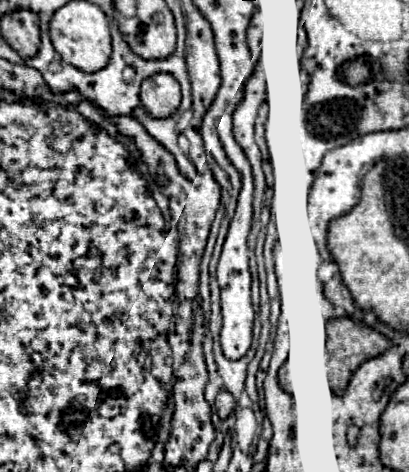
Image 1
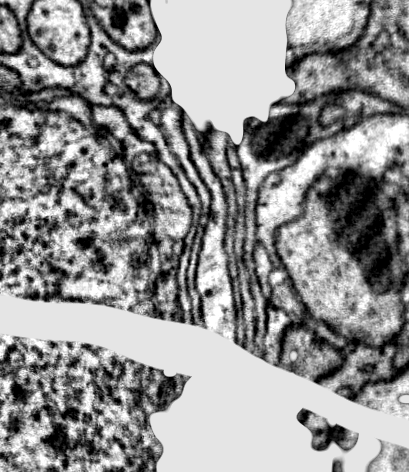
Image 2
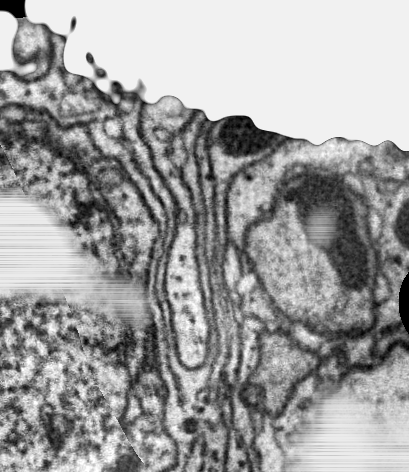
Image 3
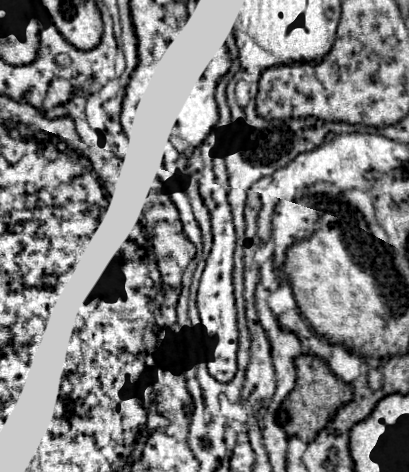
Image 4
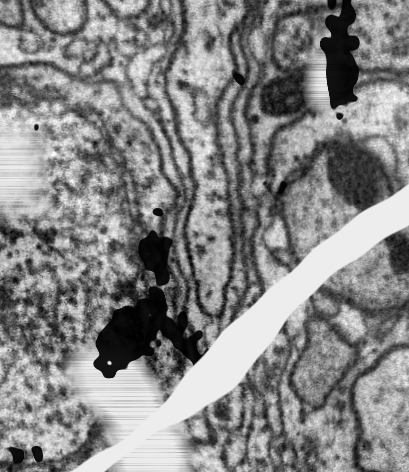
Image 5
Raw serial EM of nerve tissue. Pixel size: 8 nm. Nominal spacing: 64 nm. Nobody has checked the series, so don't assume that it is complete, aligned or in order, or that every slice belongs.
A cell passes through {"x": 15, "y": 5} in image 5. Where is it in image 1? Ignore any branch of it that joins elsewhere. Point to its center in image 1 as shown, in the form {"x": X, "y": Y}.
{"x": 21, "y": 29}

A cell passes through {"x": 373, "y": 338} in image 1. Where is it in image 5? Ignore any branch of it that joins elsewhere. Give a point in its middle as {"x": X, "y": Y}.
{"x": 326, "y": 359}

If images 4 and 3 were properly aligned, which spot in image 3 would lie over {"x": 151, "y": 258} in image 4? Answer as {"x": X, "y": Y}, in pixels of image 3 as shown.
{"x": 113, "y": 244}

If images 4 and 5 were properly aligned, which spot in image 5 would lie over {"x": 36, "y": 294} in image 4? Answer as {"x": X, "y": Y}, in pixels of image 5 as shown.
{"x": 37, "y": 237}

